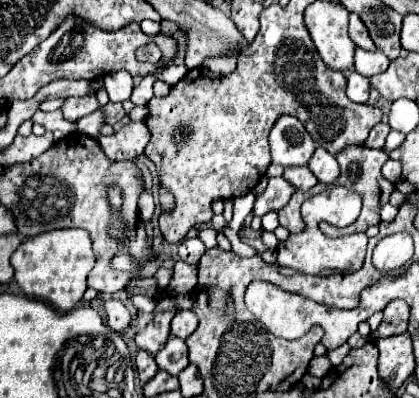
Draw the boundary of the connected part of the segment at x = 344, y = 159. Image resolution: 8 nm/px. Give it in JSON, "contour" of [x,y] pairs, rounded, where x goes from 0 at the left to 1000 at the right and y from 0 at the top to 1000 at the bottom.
{"contour":[[[835,364],[831,374],[816,374],[807,389],[802,389],[802,405],[811,415],[811,445],[807,445],[807,460],[835,460],[835,470],[845,470],[859,490],[864,490],[864,535],[859,545],[821,570],[821,575],[807,575],[797,565],[783,565],[783,560],[764,560],[764,575],[783,590],[783,595],[816,595],[816,590],[835,590],[835,585],[854,585],[854,580],[874,580],[883,565],[907,565],[907,520],[926,510],[926,495],[931,485],[940,480],[940,465],[916,455],[907,425],[916,415],[916,405],[926,399],[926,389],[912,379],[912,374],[883,374],[874,364]]]}

